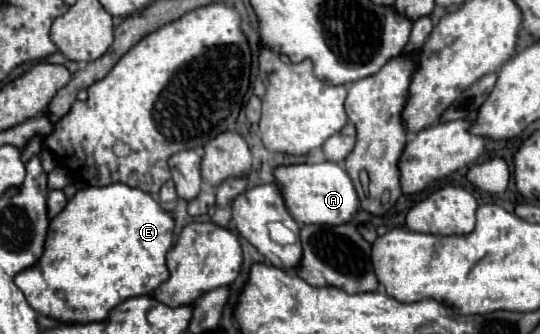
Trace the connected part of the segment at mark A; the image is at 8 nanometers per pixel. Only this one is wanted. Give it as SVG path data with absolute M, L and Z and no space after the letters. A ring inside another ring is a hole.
M299 163L299 165L277 165L273 169L275 185L283 195L289 215L297 223L321 223L321 225L341 225L351 221L357 213L359 199L349 179L347 171L339 163Z

